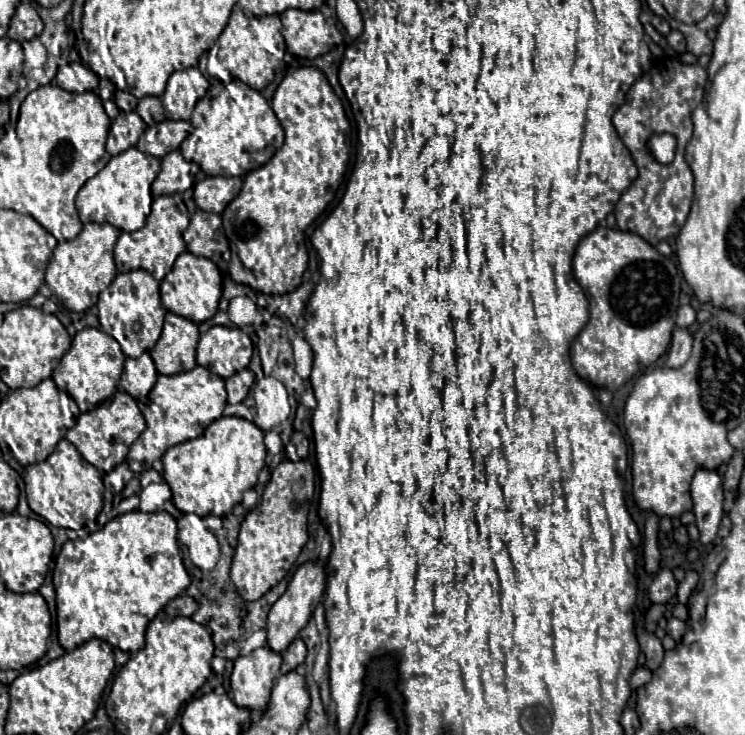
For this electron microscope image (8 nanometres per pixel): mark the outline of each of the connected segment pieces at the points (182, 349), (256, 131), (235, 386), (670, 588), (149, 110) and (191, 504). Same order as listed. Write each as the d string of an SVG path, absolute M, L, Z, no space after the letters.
M166 313L162 335L156 347L150 351L156 361L156 369L162 375L176 375L196 367L198 325L186 317Z
M242 81L214 83L196 103L190 117L194 133L188 135L180 151L186 161L194 161L206 175L244 177L264 165L284 143L284 129L262 94Z
M242 369L224 381L228 391L228 403L242 403L248 395L248 389L254 383L254 373L250 369Z
M662 569L650 585L650 601L652 603L666 603L676 595L676 579L670 569Z
M142 97L138 101L138 107L136 107L138 115L146 121L146 125L154 125L154 123L162 123L166 117L164 117L164 107L160 103L160 97Z
M220 417L212 421L204 433L196 439L170 447L164 457L164 481L172 489L172 503L182 513L206 515L228 515L234 505L242 501L246 489L254 487L258 473L266 463L264 433L246 419Z

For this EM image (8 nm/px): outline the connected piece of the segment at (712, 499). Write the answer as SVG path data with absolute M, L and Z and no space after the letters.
M700 467L694 475L692 487L696 527L700 531L700 543L710 543L716 537L720 519L722 519L722 479L716 469Z

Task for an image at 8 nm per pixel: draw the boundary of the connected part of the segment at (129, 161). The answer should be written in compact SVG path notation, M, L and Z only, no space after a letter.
M130 147L120 155L114 155L108 161L108 165L98 175L88 179L78 191L76 209L78 209L80 221L110 223L116 229L128 231L128 233L138 231L140 227L144 227L146 217L150 215L150 203L152 203L150 185L156 179L158 171L160 171L160 159L154 159L154 165L152 165L148 155L144 155L136 147Z

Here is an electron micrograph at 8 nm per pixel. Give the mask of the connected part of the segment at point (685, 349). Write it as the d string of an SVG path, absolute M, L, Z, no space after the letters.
M674 329L672 333L672 345L668 351L668 367L682 367L692 351L692 335L686 329Z

